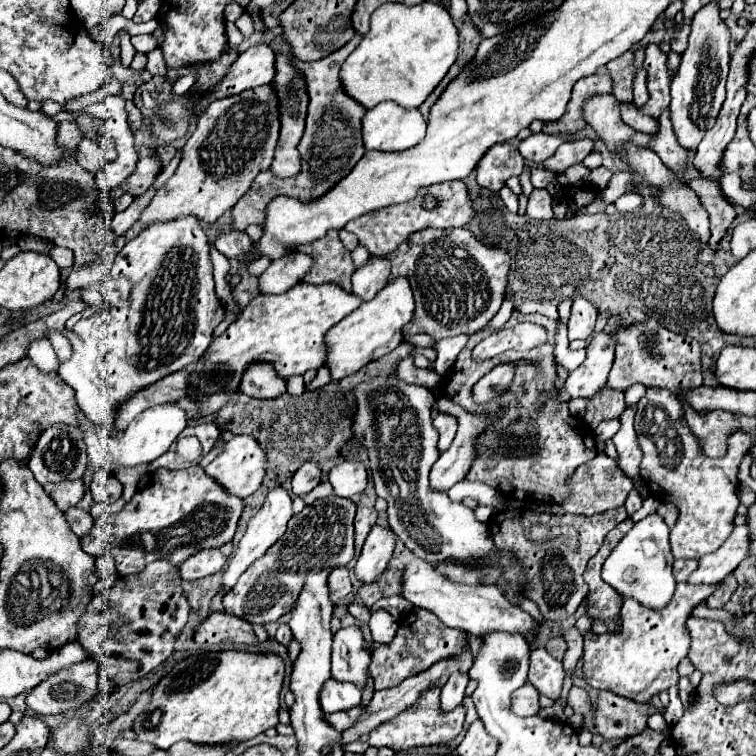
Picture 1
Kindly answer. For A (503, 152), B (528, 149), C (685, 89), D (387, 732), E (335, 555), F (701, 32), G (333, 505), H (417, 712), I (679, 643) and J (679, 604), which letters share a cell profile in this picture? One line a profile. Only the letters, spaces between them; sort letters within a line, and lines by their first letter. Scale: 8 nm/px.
A
B
C F
D H
E G
I J

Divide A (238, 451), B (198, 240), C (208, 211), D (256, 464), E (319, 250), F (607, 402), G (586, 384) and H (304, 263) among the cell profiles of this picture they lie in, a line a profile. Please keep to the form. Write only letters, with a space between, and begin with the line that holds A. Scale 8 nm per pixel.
A D
B
C
E
F
G
H

